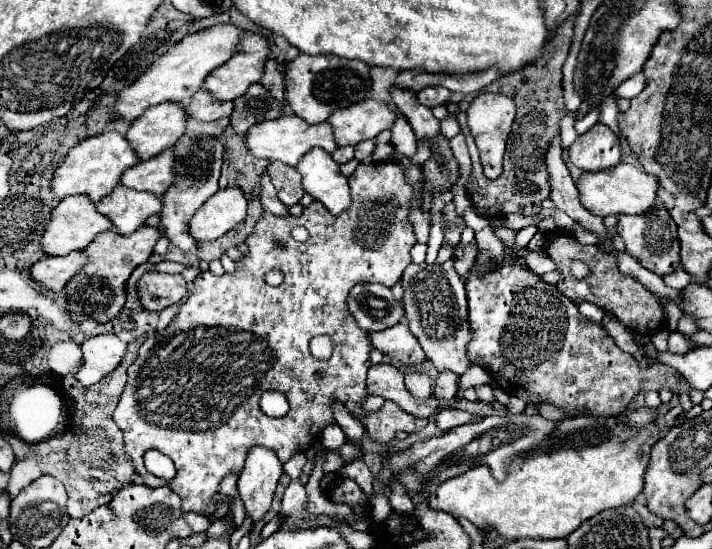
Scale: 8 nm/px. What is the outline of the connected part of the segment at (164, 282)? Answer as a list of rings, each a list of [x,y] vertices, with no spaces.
[[[145,273],[137,283],[139,303],[147,311],[163,311],[165,307],[181,301],[187,293],[187,281],[183,275]]]

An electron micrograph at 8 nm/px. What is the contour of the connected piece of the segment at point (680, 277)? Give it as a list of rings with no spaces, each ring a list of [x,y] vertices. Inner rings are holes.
[[[679,267],[675,273],[671,273],[671,275],[663,277],[663,281],[665,281],[669,287],[673,287],[673,289],[683,291],[683,287],[687,287],[687,285],[691,283],[691,275],[689,275],[689,273],[685,273],[685,271]]]

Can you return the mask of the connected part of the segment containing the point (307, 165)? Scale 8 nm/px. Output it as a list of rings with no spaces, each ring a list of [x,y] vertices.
[[[313,149],[295,167],[303,175],[305,191],[321,201],[331,215],[339,215],[351,203],[347,177],[339,171],[339,163],[321,149]]]

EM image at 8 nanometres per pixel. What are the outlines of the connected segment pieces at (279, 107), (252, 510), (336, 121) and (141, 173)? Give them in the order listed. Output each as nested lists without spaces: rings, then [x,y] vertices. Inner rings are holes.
[[[255,83],[249,87],[245,95],[235,99],[231,125],[239,135],[245,135],[249,127],[269,119],[279,119],[285,115],[285,111],[287,111],[287,103],[277,103],[277,99],[273,99],[261,83]]]
[[[253,447],[249,451],[245,469],[239,475],[239,495],[245,505],[245,515],[257,523],[271,509],[277,481],[283,473],[283,465],[277,455],[265,447]]]
[[[363,99],[345,109],[337,109],[329,123],[333,123],[335,141],[339,147],[357,145],[365,139],[375,139],[381,131],[391,129],[395,123],[395,111],[387,103],[375,99]]]
[[[165,149],[153,159],[139,161],[137,167],[131,167],[129,171],[125,171],[121,181],[123,185],[137,191],[151,191],[155,195],[163,195],[173,185],[173,179],[175,179],[173,163],[175,163],[173,149]]]

